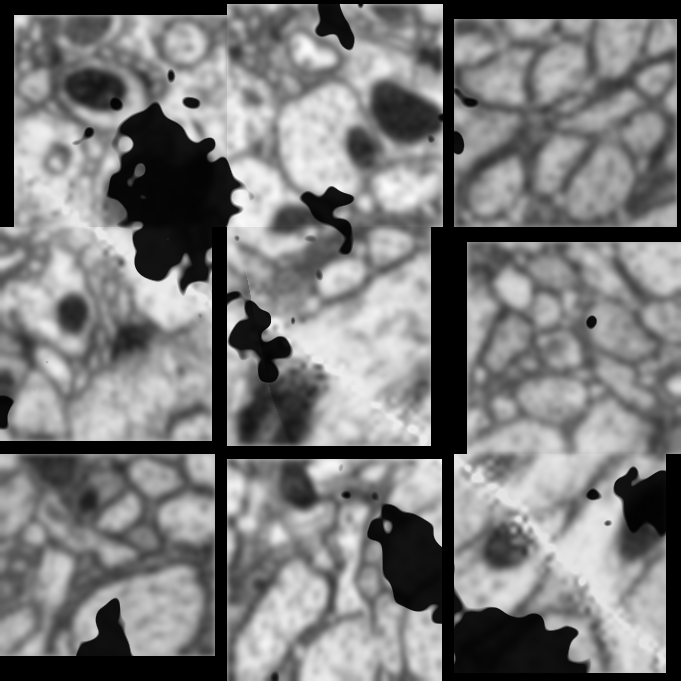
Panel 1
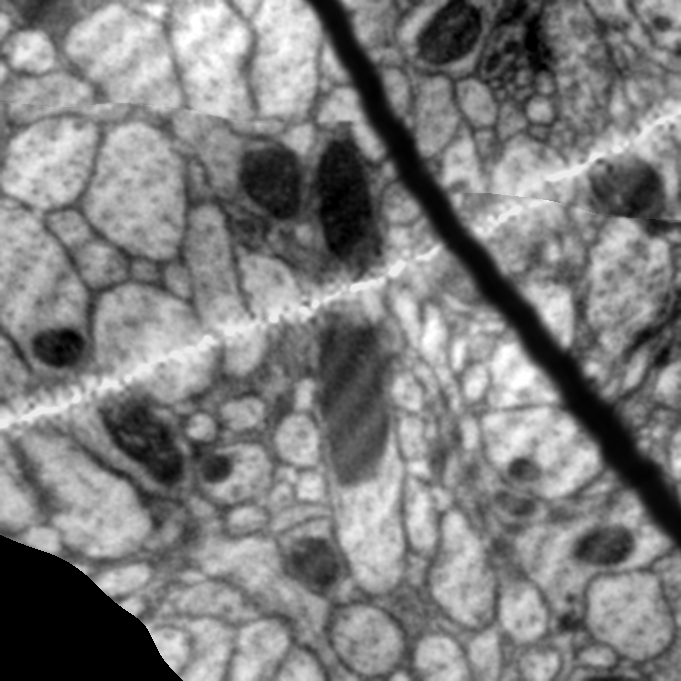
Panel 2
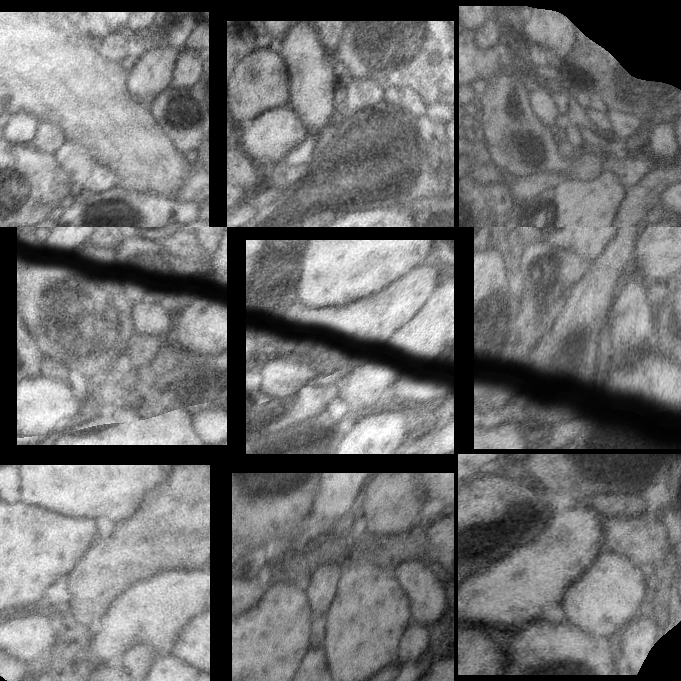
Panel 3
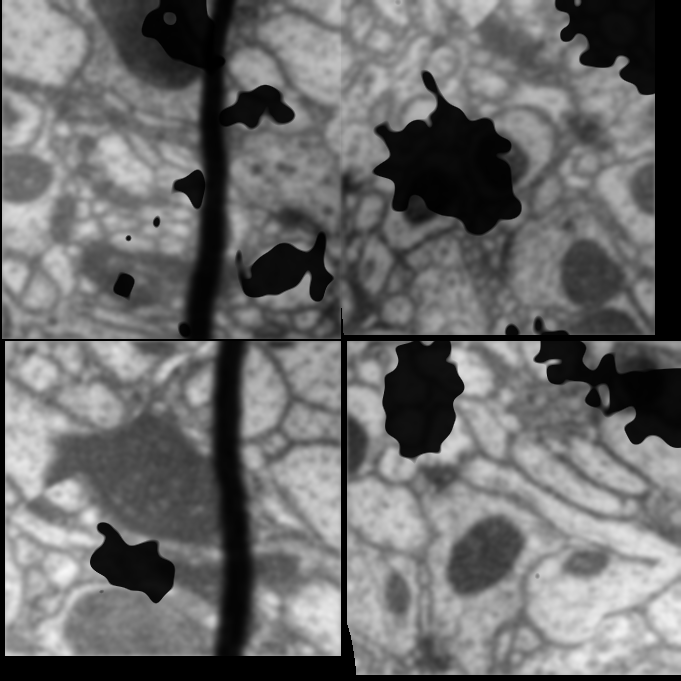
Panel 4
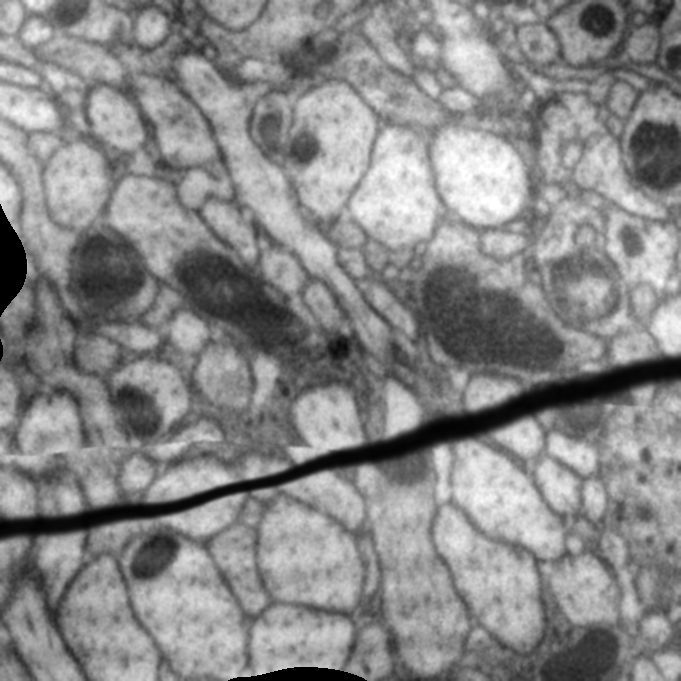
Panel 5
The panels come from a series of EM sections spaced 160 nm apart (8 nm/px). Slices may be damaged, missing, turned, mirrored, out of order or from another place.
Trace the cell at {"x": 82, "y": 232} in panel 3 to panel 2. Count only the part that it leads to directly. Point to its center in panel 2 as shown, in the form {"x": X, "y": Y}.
{"x": 476, "y": 98}

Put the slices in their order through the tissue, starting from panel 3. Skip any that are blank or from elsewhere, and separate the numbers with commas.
3, 5, 2, 4, 1

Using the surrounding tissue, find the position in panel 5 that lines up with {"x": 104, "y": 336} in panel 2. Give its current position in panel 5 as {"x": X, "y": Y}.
{"x": 186, "y": 517}

